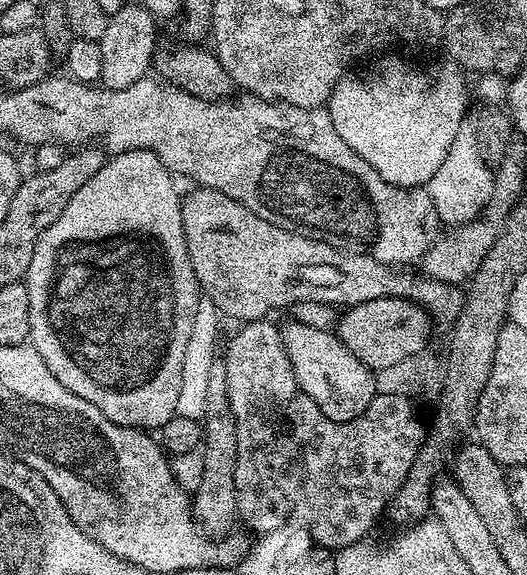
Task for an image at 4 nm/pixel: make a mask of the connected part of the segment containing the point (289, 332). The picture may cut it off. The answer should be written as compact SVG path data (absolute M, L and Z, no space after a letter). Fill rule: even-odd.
M289 320L285 326L279 327L279 331L297 386L306 396L310 396L310 400L314 400L314 404L318 404L327 418L335 422L349 422L366 412L378 393L377 375L362 364L362 360L358 360L350 348L346 348L346 344L342 344L332 330L310 328L301 322Z

